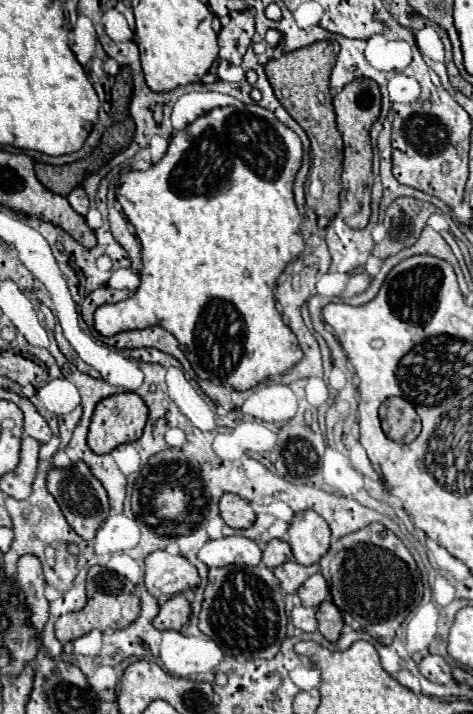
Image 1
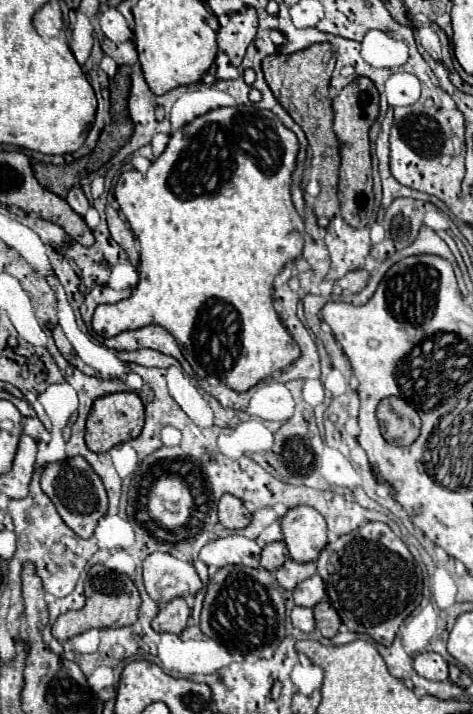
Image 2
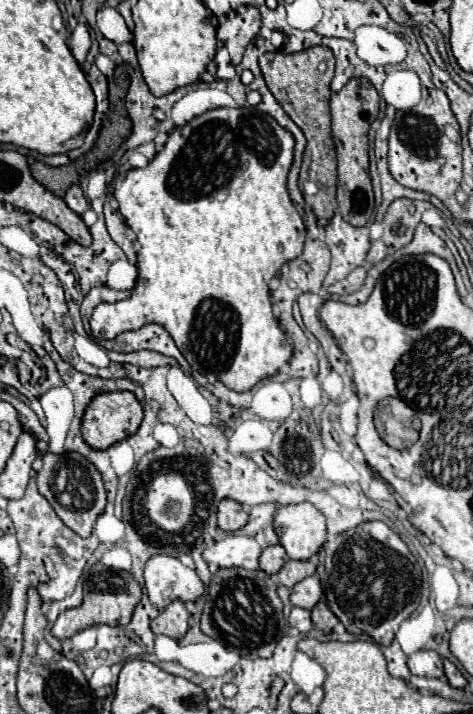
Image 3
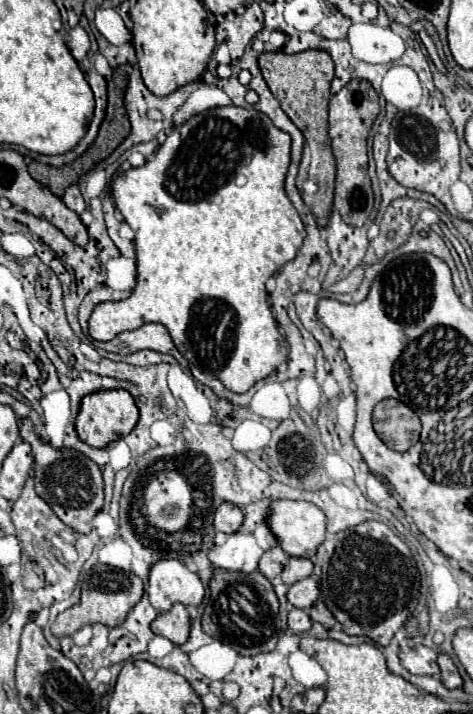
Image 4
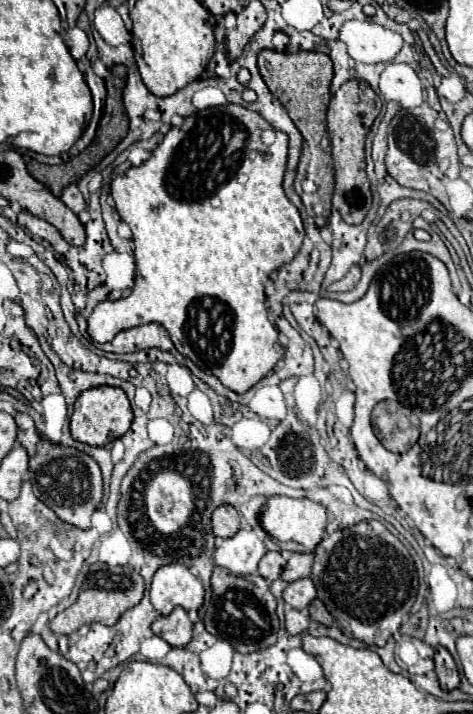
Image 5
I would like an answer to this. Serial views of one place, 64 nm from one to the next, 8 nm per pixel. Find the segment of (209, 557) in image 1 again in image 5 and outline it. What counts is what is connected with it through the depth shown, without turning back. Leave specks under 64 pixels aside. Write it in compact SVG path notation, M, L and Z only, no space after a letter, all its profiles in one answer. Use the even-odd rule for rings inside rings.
M238 530L236 536L226 538L214 552L214 562L216 566L226 568L230 574L250 576L258 574L258 562L266 552L264 542L254 530Z

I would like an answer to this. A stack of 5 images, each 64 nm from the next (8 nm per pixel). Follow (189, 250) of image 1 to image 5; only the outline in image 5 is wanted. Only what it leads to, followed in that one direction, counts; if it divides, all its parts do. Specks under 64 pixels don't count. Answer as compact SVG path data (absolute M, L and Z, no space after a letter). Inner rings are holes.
M226 104L220 108L208 108L208 110L196 112L196 124L192 130L184 132L182 128L170 128L170 132L164 136L164 140L156 146L152 156L142 166L128 168L122 176L112 180L110 194L116 202L116 210L118 210L120 218L132 230L136 278L134 278L134 286L132 286L132 292L128 298L106 300L106 302L100 302L92 310L92 314L88 318L88 334L94 342L110 342L122 330L142 326L148 322L160 322L168 330L168 334L180 354L190 358L198 368L212 372L226 388L234 390L236 394L244 394L246 390L256 386L274 368L274 364L284 356L284 348L278 342L278 330L268 320L268 308L264 304L266 302L264 282L268 280L268 276L274 270L278 270L282 264L290 262L298 254L302 240L304 240L305 230L296 206L286 198L286 194L282 190L282 178L284 178L286 154L288 154L288 136L284 132L276 132L276 142L272 146L266 146L260 140L260 134L266 128L270 128L270 124L258 112L252 112L240 104Z

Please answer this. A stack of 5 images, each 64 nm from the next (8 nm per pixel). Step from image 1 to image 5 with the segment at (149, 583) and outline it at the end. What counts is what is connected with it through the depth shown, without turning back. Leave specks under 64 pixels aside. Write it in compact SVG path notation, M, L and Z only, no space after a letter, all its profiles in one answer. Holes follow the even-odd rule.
M168 564L154 574L150 600L162 616L168 616L176 606L198 610L204 604L204 586L186 566Z

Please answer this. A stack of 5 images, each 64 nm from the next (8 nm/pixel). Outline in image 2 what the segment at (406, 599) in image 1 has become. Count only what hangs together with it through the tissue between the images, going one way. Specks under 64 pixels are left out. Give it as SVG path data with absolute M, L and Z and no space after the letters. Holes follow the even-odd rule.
M366 522L336 538L336 550L328 552L326 592L348 630L368 634L378 644L390 646L398 626L422 600L420 566L406 544L384 522Z

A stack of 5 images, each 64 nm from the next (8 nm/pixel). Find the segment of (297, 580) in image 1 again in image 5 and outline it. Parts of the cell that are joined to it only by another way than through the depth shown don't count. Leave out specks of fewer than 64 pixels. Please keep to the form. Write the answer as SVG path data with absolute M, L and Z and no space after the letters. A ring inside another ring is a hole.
M292 552L282 572L282 580L294 582L300 578L306 578L310 576L310 570L312 570L312 554L310 552Z

